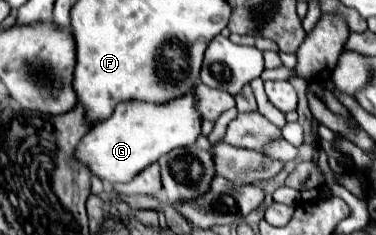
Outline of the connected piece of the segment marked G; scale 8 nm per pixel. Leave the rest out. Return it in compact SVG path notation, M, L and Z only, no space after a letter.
M193 92L165 102L165 104L149 104L149 102L119 102L113 114L95 124L85 138L77 144L73 152L73 160L81 162L93 176L107 180L109 184L131 182L141 170L157 162L163 154L179 146L193 146L197 136L201 134L201 114L195 110Z

